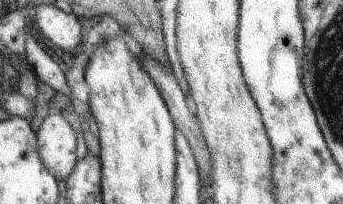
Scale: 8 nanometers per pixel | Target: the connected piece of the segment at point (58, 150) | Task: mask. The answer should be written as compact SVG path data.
M48 115L43 124L40 126L39 143L40 143L40 154L46 162L46 166L56 174L58 180L65 183L68 182L68 178L72 176L72 172L76 170L79 160L76 156L78 152L78 132L74 130L74 126L70 124L70 120L64 115Z

